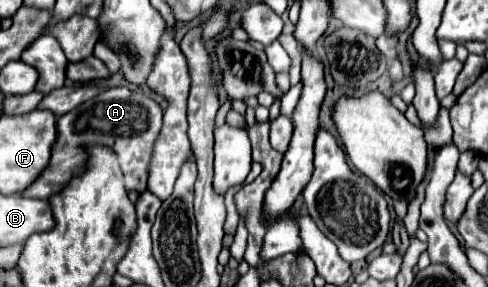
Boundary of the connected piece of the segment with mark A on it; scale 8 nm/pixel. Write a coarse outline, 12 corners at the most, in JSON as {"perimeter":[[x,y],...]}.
{"perimeter":[[118,86],[58,118],[50,170],[26,190],[52,198],[110,146],[128,192],[148,190],[162,108]]}

